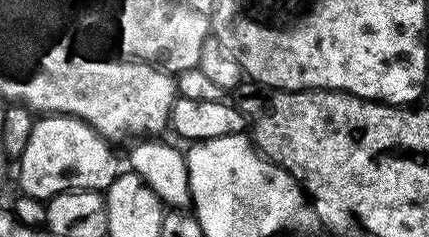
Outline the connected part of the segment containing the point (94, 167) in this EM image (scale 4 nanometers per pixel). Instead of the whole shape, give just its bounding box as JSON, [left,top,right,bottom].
[17,114,113,202]

